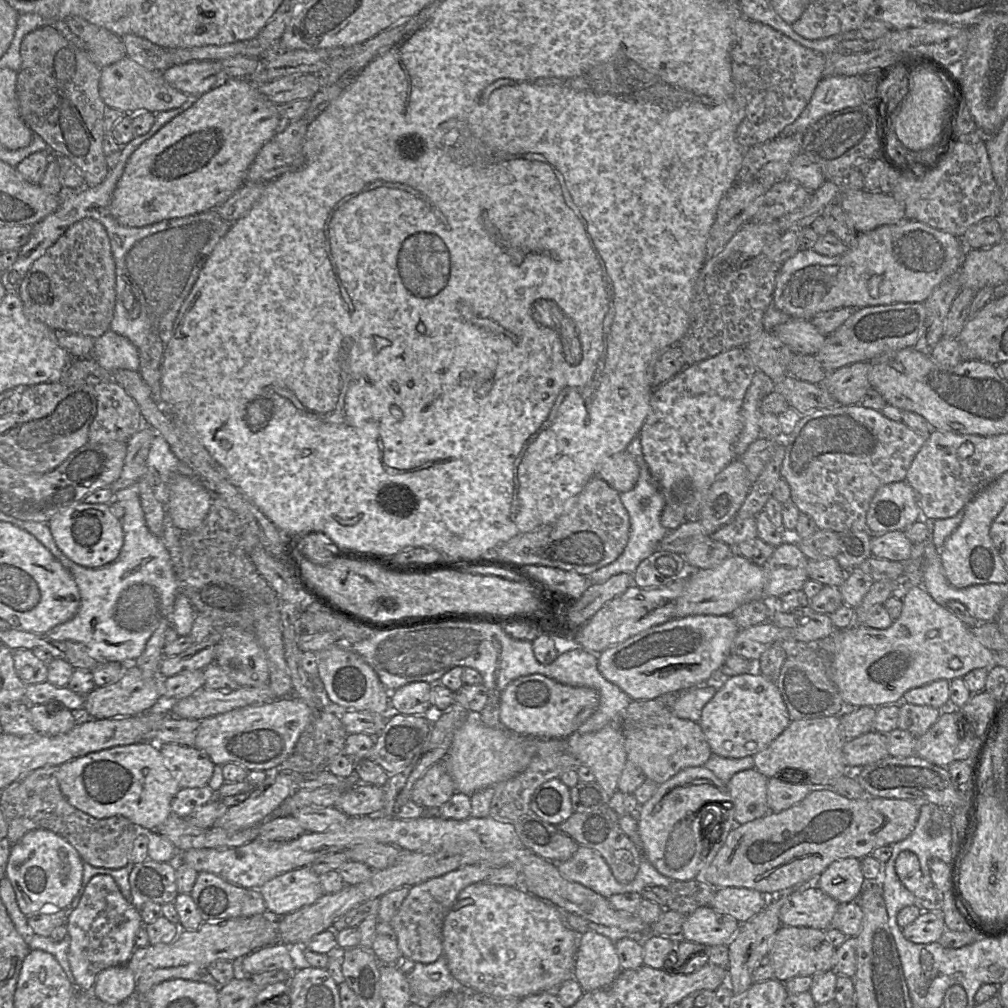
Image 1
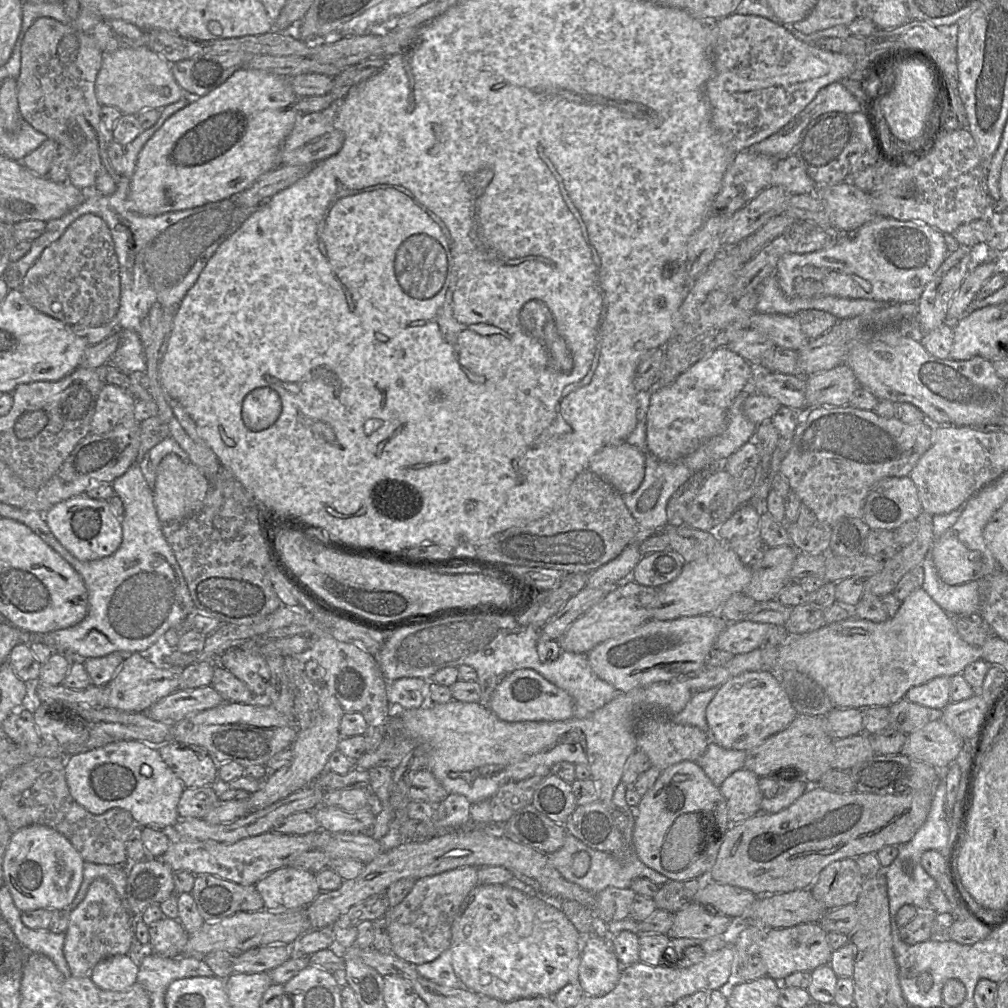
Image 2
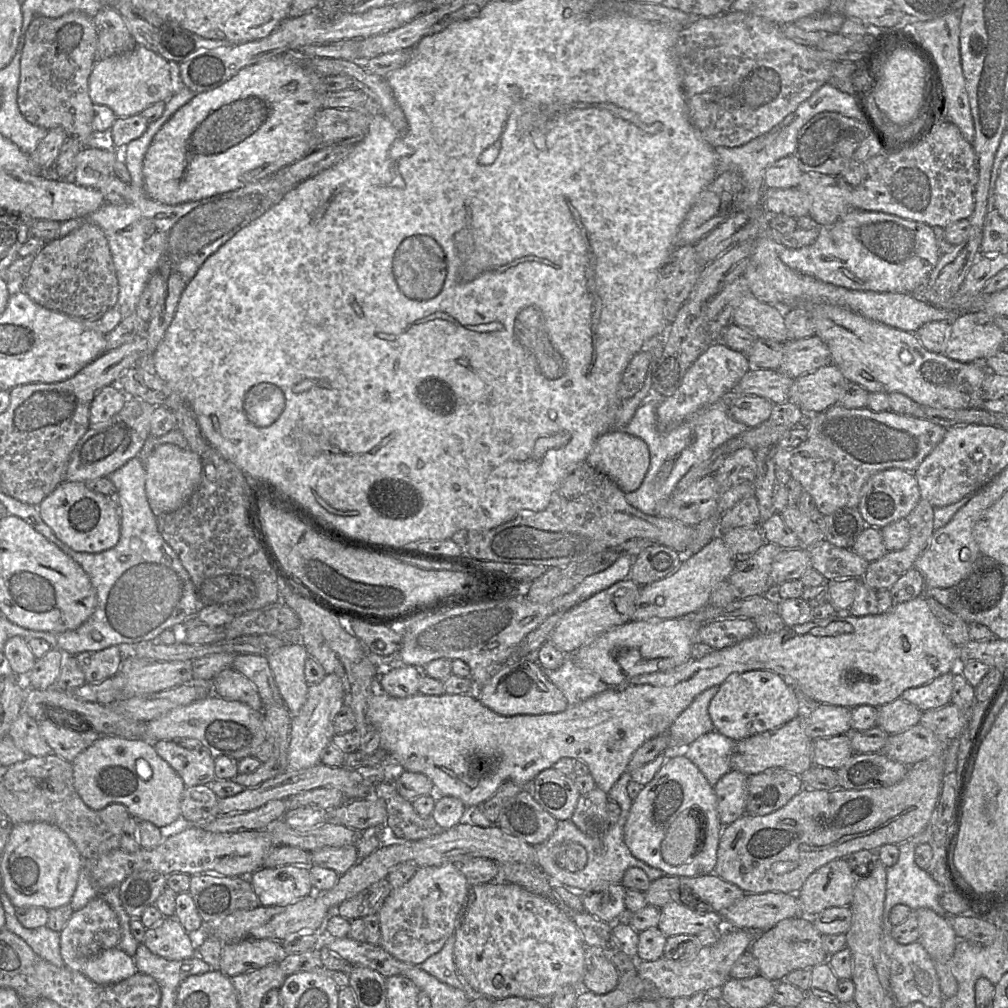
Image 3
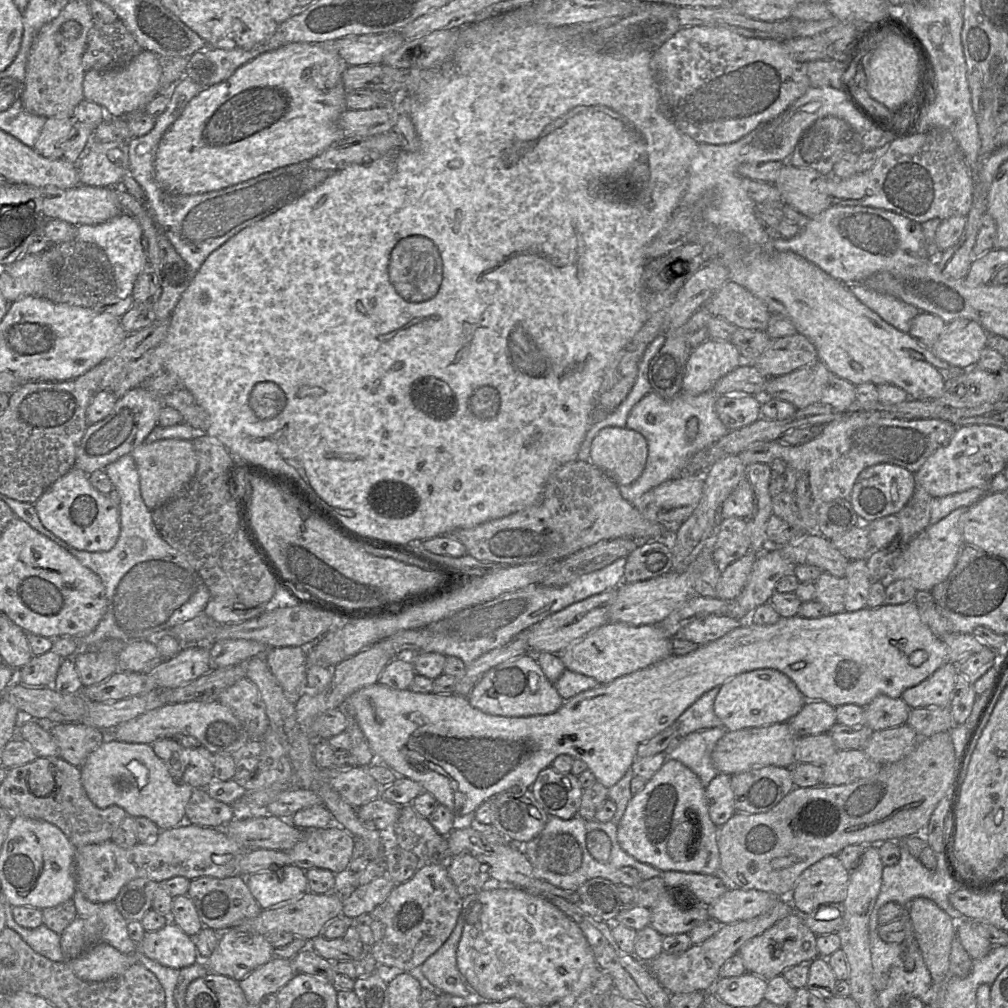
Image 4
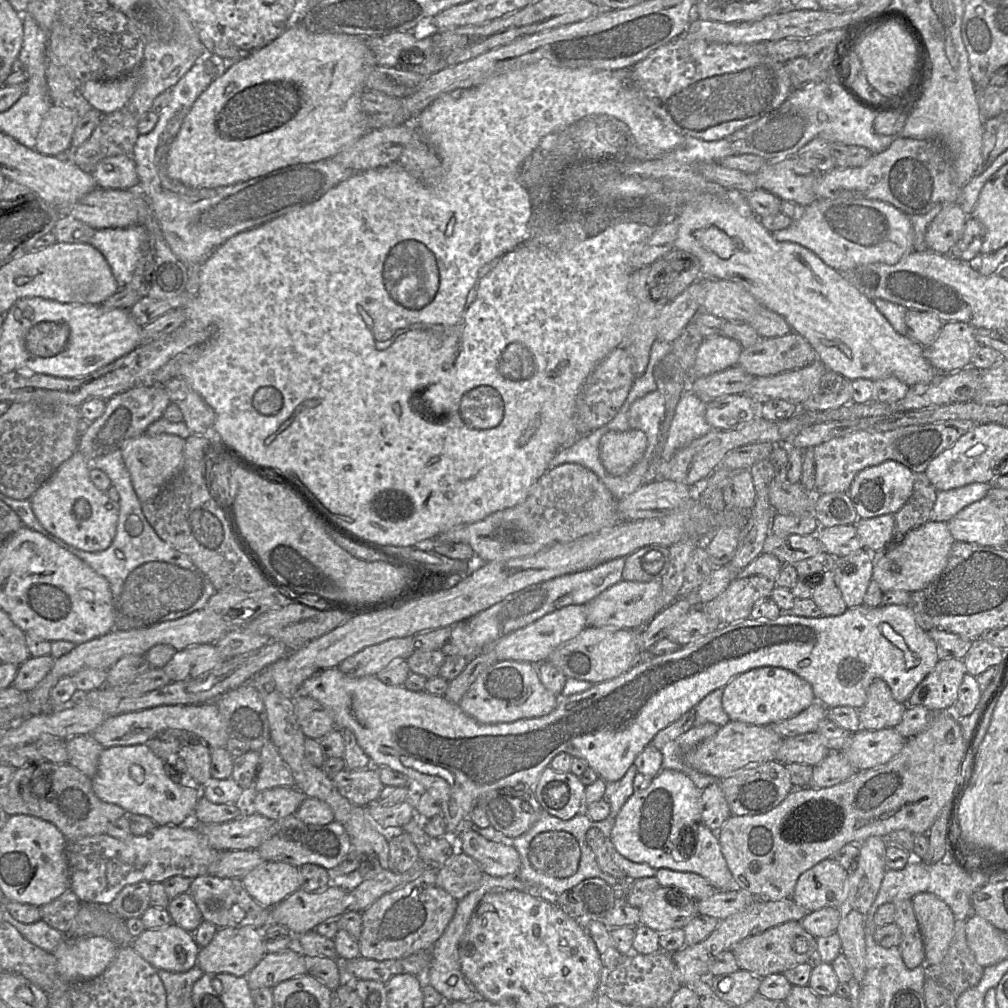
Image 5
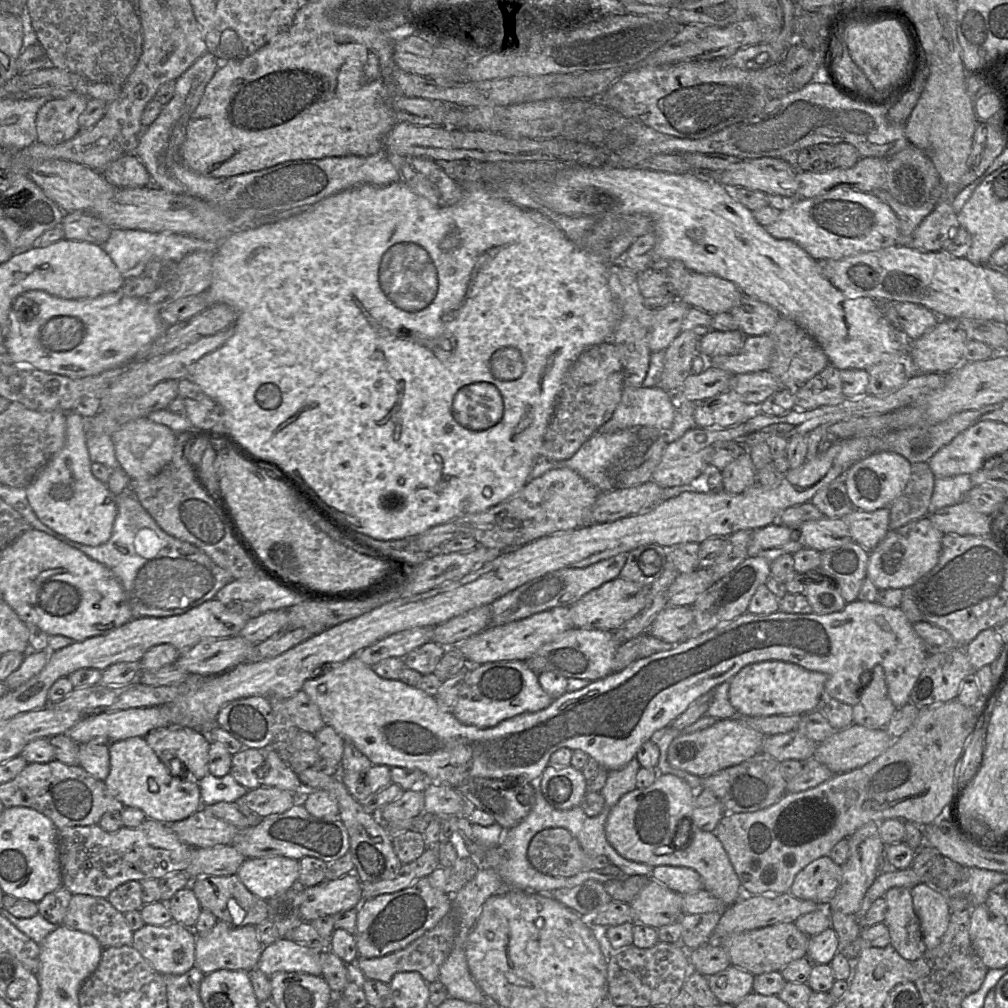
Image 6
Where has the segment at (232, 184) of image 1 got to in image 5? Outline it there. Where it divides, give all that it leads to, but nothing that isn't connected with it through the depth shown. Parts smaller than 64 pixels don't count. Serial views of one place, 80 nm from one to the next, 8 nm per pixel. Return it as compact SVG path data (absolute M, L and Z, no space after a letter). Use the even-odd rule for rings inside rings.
M300 21L291 24L276 40L235 61L197 98L170 146L167 160L168 175L189 187L217 188L245 182L288 165L332 158L372 131L368 123L369 114L361 108L361 95L365 91L366 78L375 65L377 65L375 56L366 44L365 38L347 34L314 34L308 31Z

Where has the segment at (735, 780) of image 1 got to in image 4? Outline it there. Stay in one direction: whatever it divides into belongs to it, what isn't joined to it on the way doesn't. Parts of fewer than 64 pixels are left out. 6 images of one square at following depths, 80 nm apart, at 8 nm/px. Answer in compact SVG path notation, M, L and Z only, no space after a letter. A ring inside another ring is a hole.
M719 773L706 786L705 795L710 819L720 828L736 813L731 775Z

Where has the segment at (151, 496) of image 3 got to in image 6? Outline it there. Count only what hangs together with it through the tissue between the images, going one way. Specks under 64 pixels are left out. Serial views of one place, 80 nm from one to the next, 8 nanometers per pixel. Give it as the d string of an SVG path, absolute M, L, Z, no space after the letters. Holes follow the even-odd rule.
M148 417L138 418L122 425L111 435L119 466L132 481L147 480L160 473L172 460L177 445L177 434L169 427L152 422Z

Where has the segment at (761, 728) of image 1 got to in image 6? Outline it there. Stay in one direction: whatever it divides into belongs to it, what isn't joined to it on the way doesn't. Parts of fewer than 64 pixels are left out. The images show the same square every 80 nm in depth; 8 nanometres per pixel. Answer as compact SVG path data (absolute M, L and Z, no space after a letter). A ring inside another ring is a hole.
M769 660L752 663L730 680L729 701L740 716L803 715L820 707L827 679L826 674L790 662Z

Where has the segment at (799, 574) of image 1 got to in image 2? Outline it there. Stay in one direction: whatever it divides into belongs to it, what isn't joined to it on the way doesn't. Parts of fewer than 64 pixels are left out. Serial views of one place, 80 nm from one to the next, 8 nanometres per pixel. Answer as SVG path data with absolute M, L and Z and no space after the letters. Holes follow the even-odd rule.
M792 545L769 548L761 560L750 566L752 572L751 581L742 593L757 602L776 599L778 593L791 582L790 571L798 553Z

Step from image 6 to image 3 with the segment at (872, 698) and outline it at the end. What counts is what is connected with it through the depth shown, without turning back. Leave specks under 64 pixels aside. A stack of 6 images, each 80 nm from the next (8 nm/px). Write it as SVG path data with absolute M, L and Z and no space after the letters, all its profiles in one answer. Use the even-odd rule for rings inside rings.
M898 698L877 707L877 726L889 735L897 734L920 723L922 711L915 705Z

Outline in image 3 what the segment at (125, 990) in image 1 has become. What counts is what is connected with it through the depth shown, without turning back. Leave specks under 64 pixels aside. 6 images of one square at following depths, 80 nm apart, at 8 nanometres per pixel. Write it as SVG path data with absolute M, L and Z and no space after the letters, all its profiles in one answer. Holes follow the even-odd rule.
M114 947L92 958L83 973L95 983L110 985L131 977L137 971L134 958Z

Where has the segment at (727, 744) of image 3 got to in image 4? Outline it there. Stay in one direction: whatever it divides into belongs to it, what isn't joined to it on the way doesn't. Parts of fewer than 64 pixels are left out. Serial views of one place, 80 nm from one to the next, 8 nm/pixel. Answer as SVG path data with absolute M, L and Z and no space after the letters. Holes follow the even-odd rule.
M723 727L696 731L664 752L667 759L677 760L691 769L706 787L719 774L712 761L712 752L724 734Z

